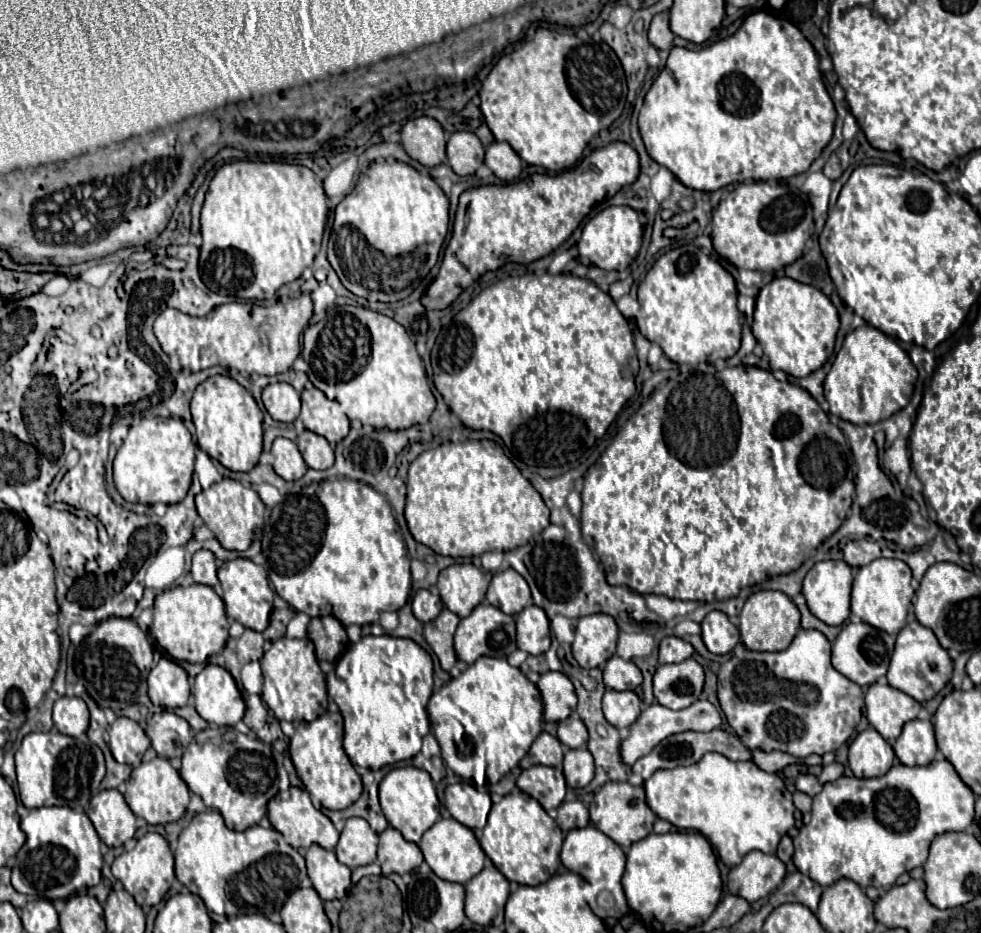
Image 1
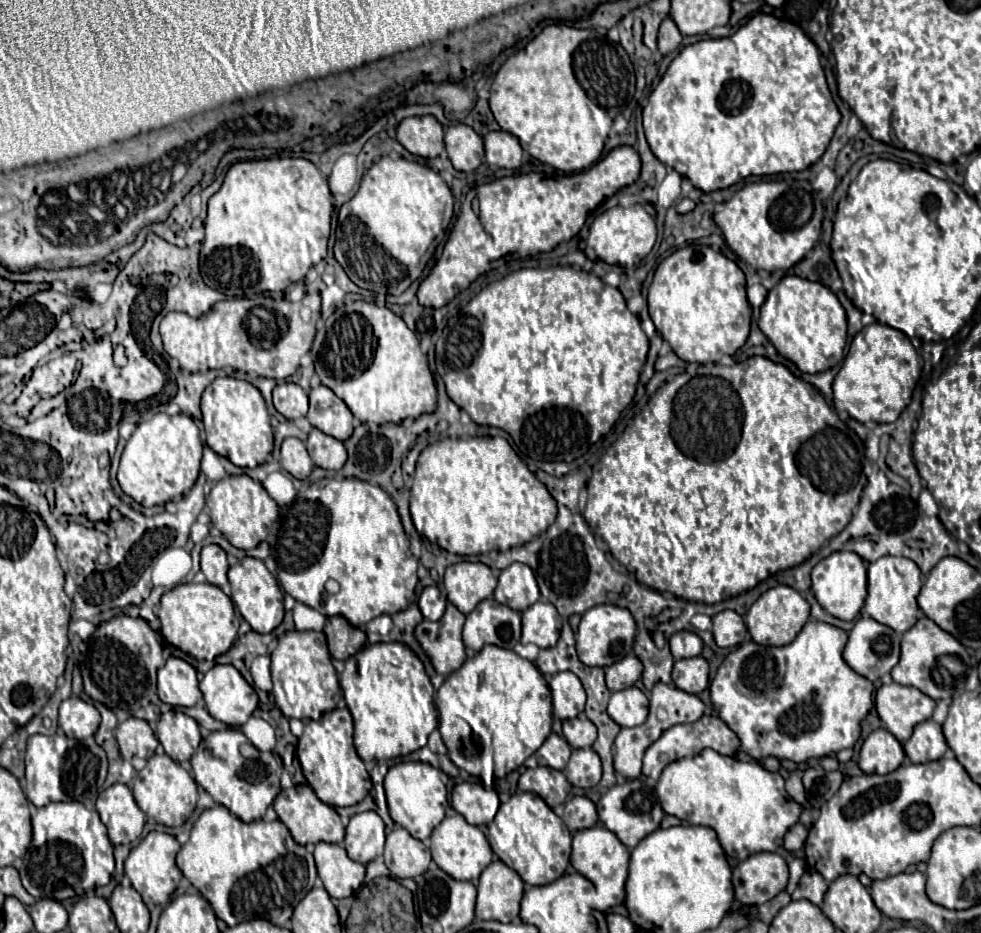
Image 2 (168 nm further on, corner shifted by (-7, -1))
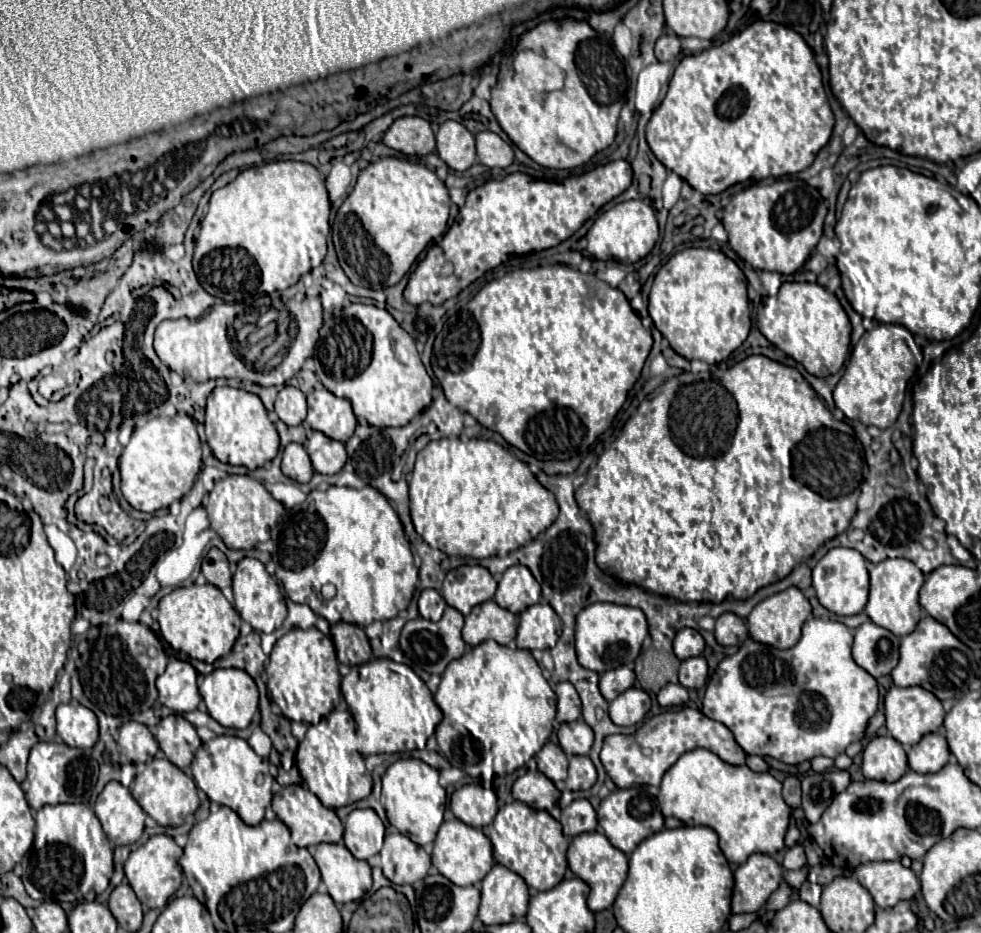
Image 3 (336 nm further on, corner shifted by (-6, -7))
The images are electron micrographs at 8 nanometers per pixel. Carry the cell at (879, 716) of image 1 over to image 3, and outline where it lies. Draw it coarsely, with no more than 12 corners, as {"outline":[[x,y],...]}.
{"outline":[[892,686],[886,728],[904,746],[938,732],[944,708],[920,686]]}

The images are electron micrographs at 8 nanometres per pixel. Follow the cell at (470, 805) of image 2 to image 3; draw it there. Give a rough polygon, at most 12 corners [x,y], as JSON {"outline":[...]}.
{"outline":[[492,782],[458,788],[450,798],[456,818],[474,828],[498,812]]}

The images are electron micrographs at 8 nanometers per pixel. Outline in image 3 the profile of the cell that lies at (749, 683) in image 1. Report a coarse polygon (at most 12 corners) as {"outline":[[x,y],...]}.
{"outline":[[852,630],[746,640],[702,712],[746,754],[800,764],[864,736],[878,684]]}

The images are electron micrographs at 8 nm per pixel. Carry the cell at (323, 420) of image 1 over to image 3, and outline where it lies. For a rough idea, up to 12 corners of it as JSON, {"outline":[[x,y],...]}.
{"outline":[[326,388],[308,394],[310,428],[346,442],[356,416]]}

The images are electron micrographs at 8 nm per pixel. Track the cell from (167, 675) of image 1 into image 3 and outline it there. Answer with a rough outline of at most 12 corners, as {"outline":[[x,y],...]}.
{"outline":[[170,660],[156,686],[160,702],[192,712],[202,702],[198,672],[190,662]]}

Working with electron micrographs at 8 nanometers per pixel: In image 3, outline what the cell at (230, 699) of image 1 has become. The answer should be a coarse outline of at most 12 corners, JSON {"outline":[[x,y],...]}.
{"outline":[[214,670],[198,684],[208,714],[248,728],[258,688],[244,670]]}

